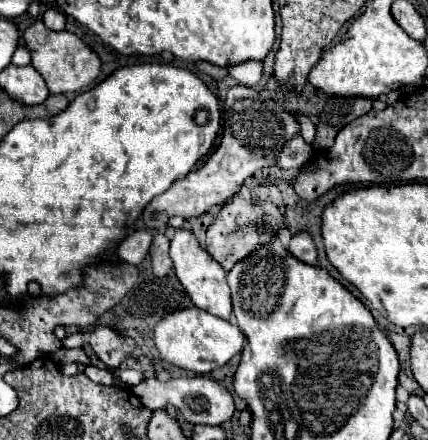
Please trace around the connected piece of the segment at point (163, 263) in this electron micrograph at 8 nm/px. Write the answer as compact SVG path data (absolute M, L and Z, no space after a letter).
M157 234L153 238L151 266L153 266L153 274L159 278L163 278L173 268L173 260L169 258L169 238L165 234Z

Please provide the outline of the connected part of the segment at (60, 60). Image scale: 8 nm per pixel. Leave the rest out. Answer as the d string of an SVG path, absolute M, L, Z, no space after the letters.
M35 22L31 28L25 30L23 34L25 46L31 52L33 58L33 68L43 74L51 94L65 94L65 92L81 92L89 84L97 80L101 74L101 60L97 52L93 52L81 38L75 34L63 30L63 32L53 32L43 26L43 22Z

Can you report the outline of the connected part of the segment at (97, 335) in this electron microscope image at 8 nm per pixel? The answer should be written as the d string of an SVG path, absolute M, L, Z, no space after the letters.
M95 326L91 332L77 332L63 340L65 348L83 348L85 344L89 344L99 360L103 360L109 368L119 368L127 358L127 352L135 348L135 342L131 338L119 336L107 326Z

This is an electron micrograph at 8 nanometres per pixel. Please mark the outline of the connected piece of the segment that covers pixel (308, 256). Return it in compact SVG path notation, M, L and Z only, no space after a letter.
M299 232L297 236L293 236L287 250L289 250L291 256L295 256L297 260L301 260L301 262L305 262L309 266L315 266L317 264L315 244L313 244L313 240L305 232Z

